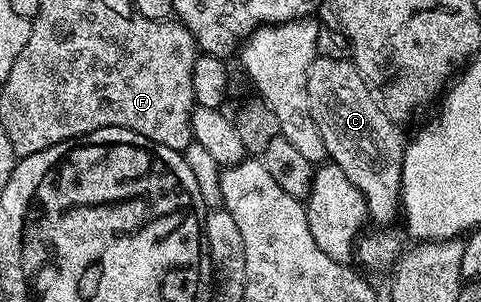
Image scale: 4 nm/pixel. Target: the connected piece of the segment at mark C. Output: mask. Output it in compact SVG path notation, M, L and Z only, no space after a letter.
M317 57L309 69L309 109L313 113L313 121L317 121L317 129L325 141L328 156L343 170L345 177L357 185L359 192L367 202L367 214L376 224L391 225L401 215L399 194L401 193L401 165L403 164L404 136L399 136L400 128L385 113L376 92L363 74L357 70L351 59L334 59L333 57Z

